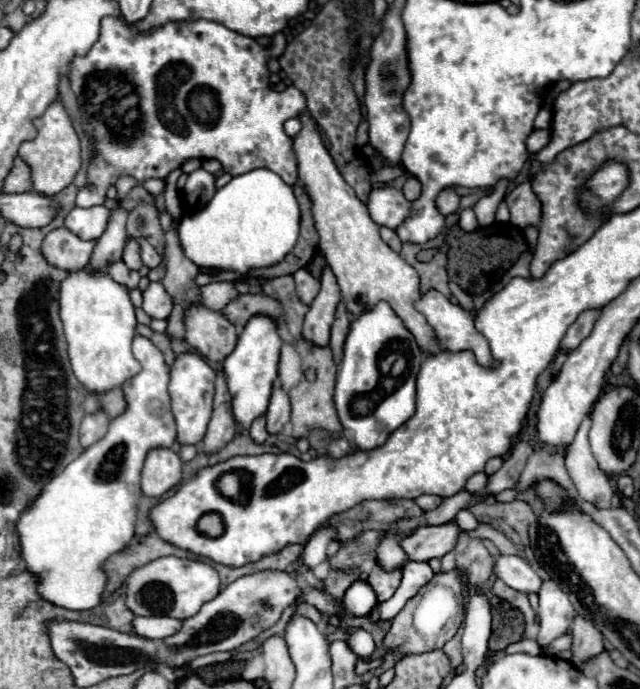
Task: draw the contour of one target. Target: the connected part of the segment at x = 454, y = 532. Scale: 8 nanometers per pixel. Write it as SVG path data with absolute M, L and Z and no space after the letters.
M456 524L420 526L410 536L402 538L400 546L408 560L426 562L430 558L442 558L446 552L450 552L458 542L458 534L460 530Z

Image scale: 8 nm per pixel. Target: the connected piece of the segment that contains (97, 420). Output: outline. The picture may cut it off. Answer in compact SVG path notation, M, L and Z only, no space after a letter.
M98 410L94 414L86 414L82 420L82 426L80 426L80 444L84 448L88 448L94 442L98 442L106 434L108 424L110 424L110 416L106 416L106 412L102 412L102 410Z

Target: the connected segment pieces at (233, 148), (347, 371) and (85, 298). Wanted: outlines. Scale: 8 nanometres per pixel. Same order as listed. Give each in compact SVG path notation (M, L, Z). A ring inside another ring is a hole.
M104 18L98 42L86 56L74 58L70 70L70 86L86 118L84 132L96 138L96 158L88 168L88 184L76 196L76 206L90 208L104 204L108 186L124 174L138 182L148 178L164 180L188 158L220 160L224 172L230 176L240 176L254 168L268 168L286 184L294 186L298 180L298 164L292 152L292 138L286 136L282 124L304 112L306 100L293 85L276 92L269 83L270 72L266 68L266 60L270 56L278 58L286 44L286 36L280 32L274 36L270 48L262 48L254 38L210 20L168 22L142 34L130 30L120 18ZM190 98L198 98L198 120L190 110ZM94 116L98 116L104 126L92 126Z
M378 302L352 320L336 372L334 404L342 428L352 434L356 448L372 450L382 446L414 414L416 374L422 360L424 350L386 302Z
M80 268L68 272L60 284L60 320L68 342L70 364L88 392L102 394L140 372L140 364L132 354L132 338L136 336L136 316L128 288L114 282L106 272Z

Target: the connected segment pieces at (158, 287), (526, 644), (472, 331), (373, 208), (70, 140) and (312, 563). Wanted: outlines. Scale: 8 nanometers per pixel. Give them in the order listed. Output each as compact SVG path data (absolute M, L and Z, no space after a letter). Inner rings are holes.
M150 282L142 292L142 310L152 318L168 318L172 312L172 298L164 290L162 282Z
M520 640L516 644L510 644L506 648L506 652L526 652L526 654L532 654L532 656L538 656L540 654L540 646L536 640Z
M428 290L416 300L416 308L426 316L430 328L434 330L434 336L440 342L440 348L450 350L450 352L460 352L460 350L472 350L476 354L476 360L482 366L494 366L494 360L490 356L490 346L486 338L474 328L474 318L458 304L452 304L444 294L438 290Z
M390 186L372 188L366 208L370 212L370 218L378 226L388 226L388 228L398 228L410 214L410 202L404 198L400 190Z
M62 102L50 104L50 108L34 120L34 126L38 130L34 140L28 140L20 146L18 156L32 168L32 184L34 190L46 196L62 192L66 186L72 184L76 172L82 166L82 156L80 156L80 138L72 126L70 116L66 114Z
M324 526L324 528L318 528L312 538L308 540L308 544L304 546L304 552L302 552L302 562L310 568L316 568L320 562L324 562L328 558L326 554L326 548L330 542L336 540L336 530L332 526Z

